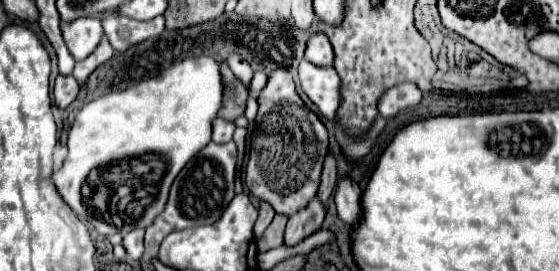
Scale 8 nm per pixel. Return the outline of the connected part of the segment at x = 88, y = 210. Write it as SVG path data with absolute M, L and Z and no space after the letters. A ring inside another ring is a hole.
M210 56L188 58L164 70L156 78L142 80L126 90L112 92L88 102L76 116L68 132L68 154L58 170L52 172L52 184L64 202L100 236L122 230L146 228L154 216L164 210L168 190L184 164L204 148L212 138L212 120L222 104L220 66Z

